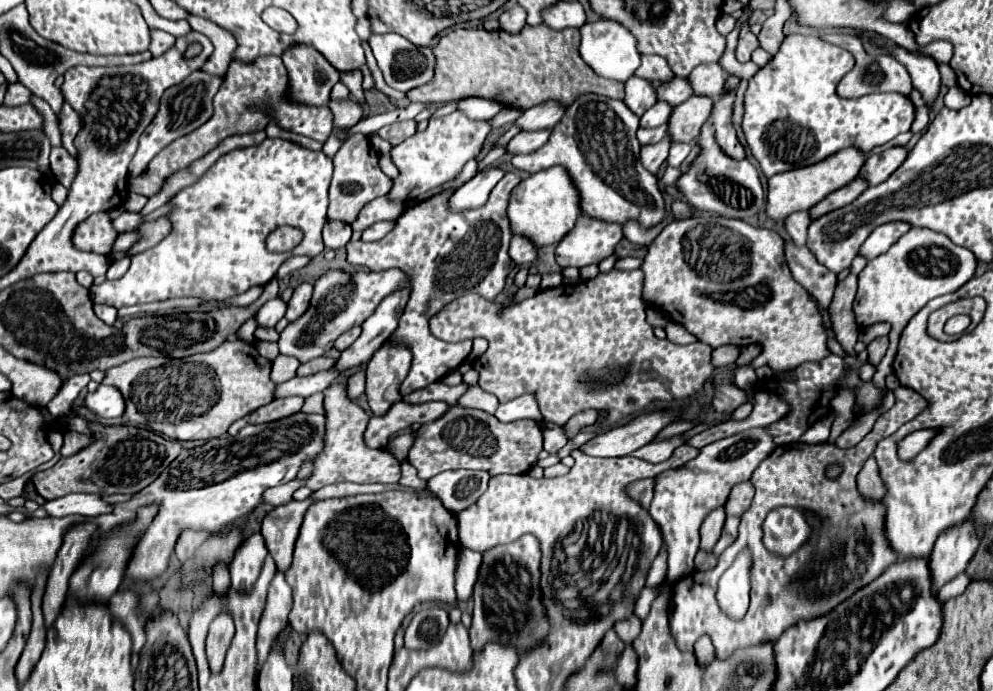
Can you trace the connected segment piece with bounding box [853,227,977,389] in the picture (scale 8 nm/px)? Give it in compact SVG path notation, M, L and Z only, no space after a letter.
M911 227L903 237L899 237L889 251L875 257L867 263L867 267L859 273L859 289L853 301L855 321L861 329L887 321L891 323L892 330L889 333L891 340L885 356L877 366L872 381L880 389L885 388L885 378L893 371L893 362L897 353L901 329L909 323L909 319L925 307L927 301L933 297L953 293L961 285L965 285L977 267L975 255L967 251L967 247L959 247L947 239L947 235L939 235L931 229Z

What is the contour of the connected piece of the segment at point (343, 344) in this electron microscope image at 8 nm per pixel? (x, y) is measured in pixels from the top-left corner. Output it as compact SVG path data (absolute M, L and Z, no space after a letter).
M351 327L351 329L345 331L343 335L339 335L339 339L335 341L335 349L337 349L337 351L345 351L359 335L361 335L361 327Z

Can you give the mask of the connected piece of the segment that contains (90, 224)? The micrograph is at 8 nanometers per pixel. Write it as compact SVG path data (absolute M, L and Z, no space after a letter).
M95 213L75 229L73 245L81 251L109 255L113 251L113 243L117 235L119 233L111 225L111 217L107 213Z

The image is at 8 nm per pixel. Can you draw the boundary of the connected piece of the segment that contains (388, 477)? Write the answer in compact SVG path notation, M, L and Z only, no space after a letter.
M333 383L327 387L325 393L325 411L327 411L327 431L323 437L323 451L313 459L313 473L305 479L293 479L291 483L283 483L279 487L267 489L263 493L263 503L277 507L291 501L293 491L299 487L309 487L311 491L317 491L325 485L337 483L337 481L351 481L351 483L397 483L401 479L401 467L399 461L393 457L389 449L369 449L363 441L363 433L367 429L369 415L353 401L347 399L343 383Z

